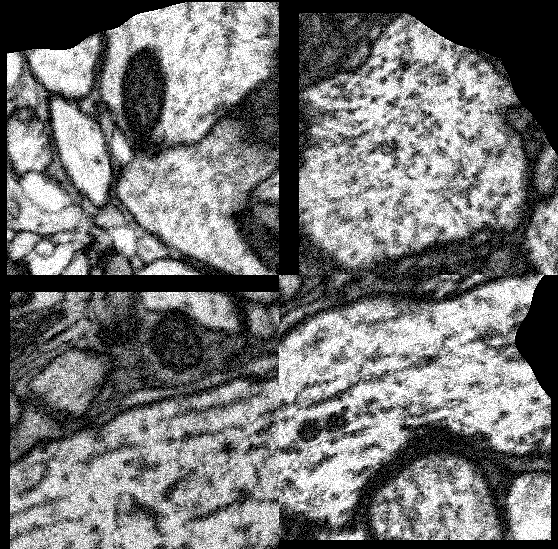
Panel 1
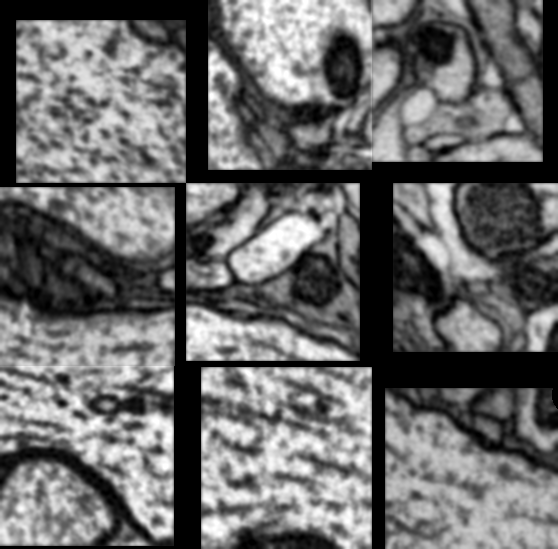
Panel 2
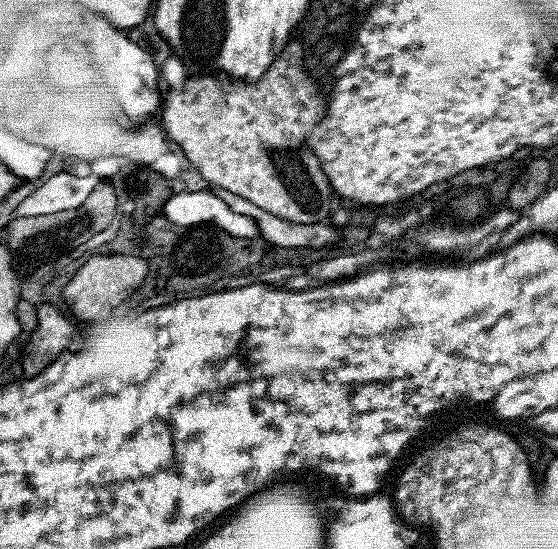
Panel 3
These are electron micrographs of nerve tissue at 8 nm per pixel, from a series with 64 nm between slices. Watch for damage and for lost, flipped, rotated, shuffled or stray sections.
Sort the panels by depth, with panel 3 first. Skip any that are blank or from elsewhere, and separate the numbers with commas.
3, 1, 2

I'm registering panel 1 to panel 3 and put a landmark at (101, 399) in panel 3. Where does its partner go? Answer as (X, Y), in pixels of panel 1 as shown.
(82, 481)

